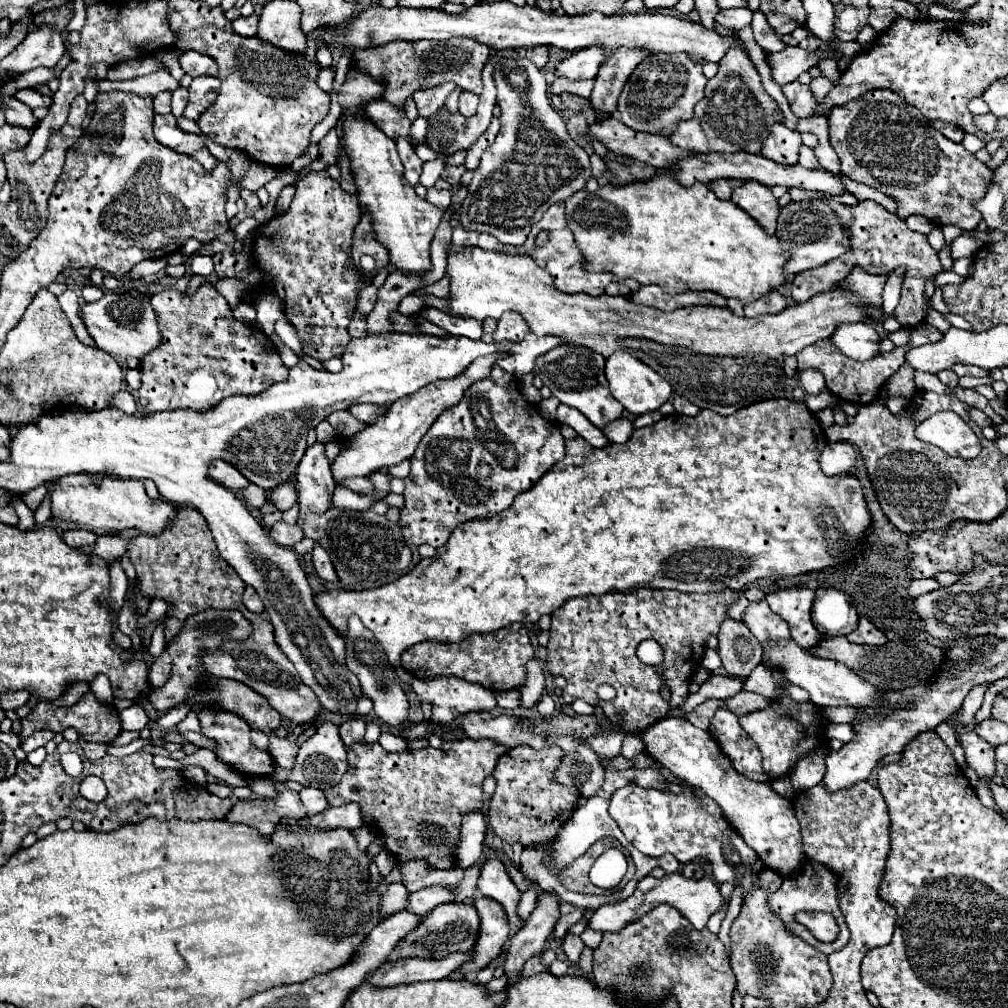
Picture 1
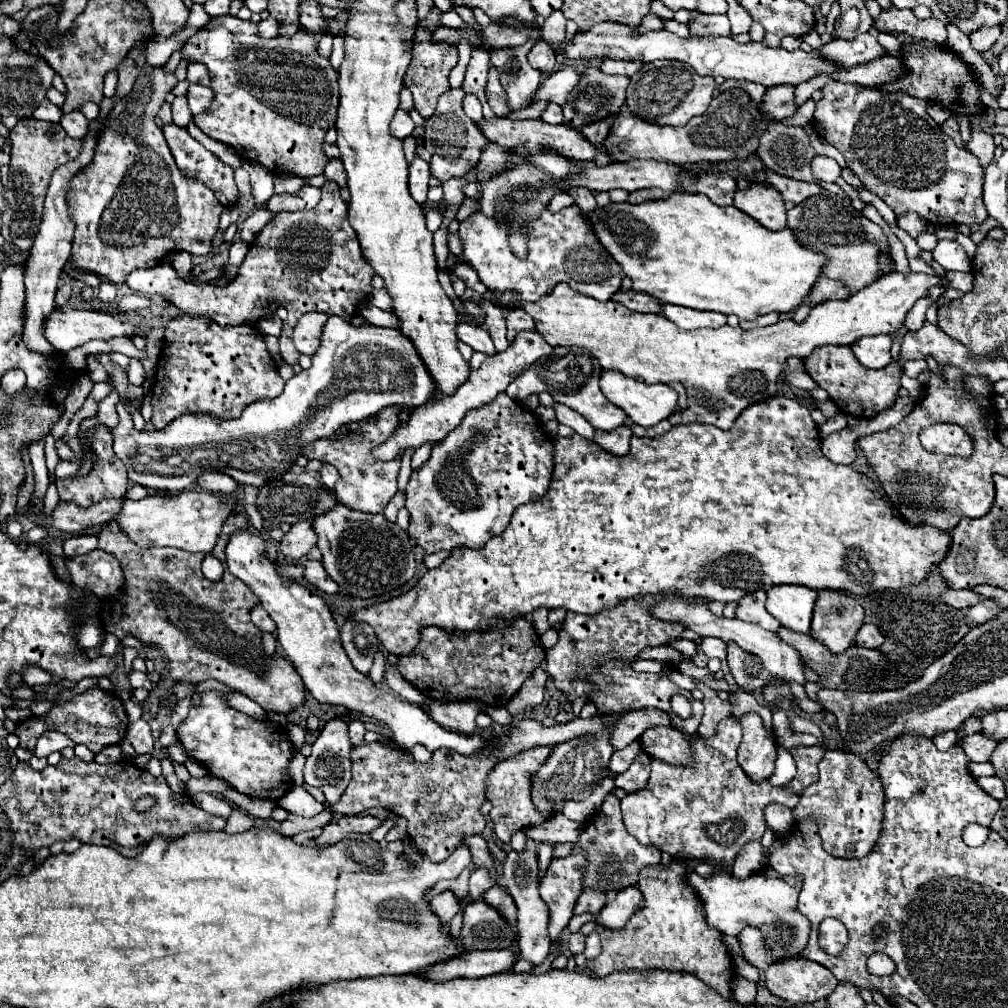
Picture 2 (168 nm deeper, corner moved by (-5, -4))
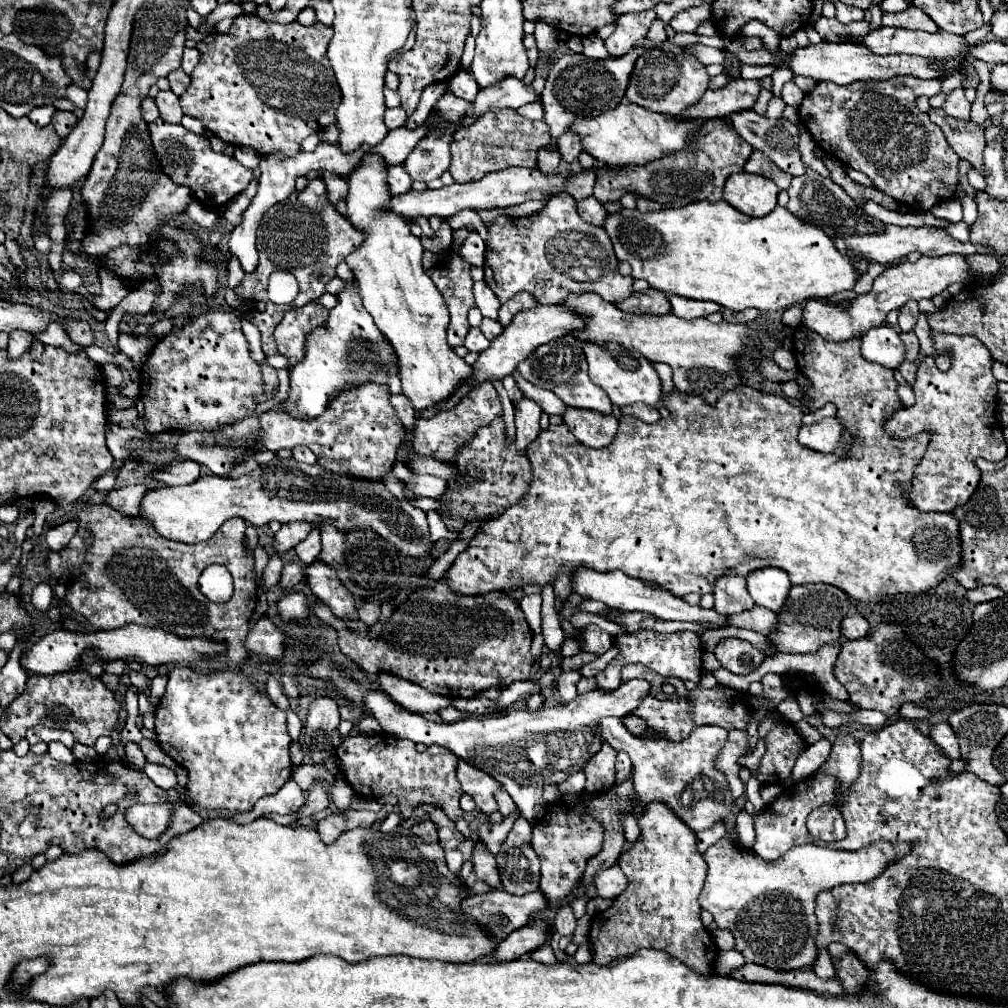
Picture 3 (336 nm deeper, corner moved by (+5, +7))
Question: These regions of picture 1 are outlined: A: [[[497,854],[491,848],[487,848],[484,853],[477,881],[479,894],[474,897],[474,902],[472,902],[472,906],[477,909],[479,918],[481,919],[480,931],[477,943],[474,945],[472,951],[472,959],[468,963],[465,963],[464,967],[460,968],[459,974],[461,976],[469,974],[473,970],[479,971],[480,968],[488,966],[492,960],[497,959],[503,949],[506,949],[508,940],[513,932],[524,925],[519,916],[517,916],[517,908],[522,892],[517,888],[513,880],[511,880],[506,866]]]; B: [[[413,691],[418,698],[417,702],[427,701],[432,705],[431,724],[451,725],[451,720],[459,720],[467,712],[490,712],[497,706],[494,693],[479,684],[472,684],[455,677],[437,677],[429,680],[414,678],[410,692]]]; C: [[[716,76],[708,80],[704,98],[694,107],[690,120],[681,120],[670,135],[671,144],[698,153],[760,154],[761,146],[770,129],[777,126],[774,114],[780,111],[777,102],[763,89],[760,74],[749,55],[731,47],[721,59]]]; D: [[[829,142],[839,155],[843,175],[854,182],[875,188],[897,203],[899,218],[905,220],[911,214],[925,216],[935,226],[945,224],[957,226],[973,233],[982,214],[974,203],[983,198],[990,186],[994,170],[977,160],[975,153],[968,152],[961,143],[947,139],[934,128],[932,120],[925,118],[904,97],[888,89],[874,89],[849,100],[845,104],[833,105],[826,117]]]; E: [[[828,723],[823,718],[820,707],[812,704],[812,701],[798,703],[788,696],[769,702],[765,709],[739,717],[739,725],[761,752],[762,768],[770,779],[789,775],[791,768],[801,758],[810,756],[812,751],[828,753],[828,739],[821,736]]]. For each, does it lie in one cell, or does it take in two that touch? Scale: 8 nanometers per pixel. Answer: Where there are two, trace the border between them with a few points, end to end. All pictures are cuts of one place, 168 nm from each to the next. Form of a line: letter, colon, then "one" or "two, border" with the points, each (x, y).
A: two, border (479, 894), (495, 899), (502, 905), (506, 914), (506, 920), (513, 931)
B: one
C: one
D: one
E: one

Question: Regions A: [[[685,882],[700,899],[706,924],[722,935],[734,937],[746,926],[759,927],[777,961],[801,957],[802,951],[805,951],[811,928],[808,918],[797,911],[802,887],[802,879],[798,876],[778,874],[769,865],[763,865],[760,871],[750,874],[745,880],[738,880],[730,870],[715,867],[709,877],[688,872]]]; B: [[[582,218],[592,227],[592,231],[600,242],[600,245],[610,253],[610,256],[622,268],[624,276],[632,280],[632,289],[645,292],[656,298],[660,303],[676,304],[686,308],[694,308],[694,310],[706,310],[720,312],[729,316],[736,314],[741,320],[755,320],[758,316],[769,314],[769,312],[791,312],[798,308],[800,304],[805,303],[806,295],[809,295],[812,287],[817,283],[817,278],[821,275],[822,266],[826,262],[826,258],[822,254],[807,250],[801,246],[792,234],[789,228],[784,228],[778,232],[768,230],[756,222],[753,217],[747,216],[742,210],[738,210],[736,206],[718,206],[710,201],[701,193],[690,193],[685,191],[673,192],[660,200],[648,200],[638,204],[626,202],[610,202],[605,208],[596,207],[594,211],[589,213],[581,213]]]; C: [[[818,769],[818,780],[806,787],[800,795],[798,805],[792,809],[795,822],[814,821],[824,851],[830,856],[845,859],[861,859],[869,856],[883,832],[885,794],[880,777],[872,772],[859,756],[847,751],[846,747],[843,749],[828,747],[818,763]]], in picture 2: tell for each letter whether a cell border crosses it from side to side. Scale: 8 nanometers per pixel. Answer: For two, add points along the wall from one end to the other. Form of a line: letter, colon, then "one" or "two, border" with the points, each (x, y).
A: one
B: one
C: one

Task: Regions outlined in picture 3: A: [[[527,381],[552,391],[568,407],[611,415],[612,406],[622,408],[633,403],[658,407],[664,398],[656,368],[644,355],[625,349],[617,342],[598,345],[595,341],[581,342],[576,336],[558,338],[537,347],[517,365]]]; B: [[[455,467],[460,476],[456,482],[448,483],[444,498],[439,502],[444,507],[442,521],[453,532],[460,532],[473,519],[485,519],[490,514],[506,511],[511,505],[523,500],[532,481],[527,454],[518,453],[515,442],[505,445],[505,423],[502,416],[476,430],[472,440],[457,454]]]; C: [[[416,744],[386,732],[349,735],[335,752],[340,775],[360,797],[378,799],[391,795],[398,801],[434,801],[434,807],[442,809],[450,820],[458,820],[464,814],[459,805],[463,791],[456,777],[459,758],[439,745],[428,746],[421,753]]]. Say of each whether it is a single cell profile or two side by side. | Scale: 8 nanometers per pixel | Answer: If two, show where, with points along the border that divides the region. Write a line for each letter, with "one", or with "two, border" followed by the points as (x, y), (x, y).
A: two, border (583, 342), (581, 350), (588, 365), (588, 376), (602, 389), (612, 405)
B: one
C: one

